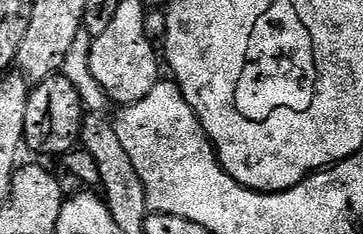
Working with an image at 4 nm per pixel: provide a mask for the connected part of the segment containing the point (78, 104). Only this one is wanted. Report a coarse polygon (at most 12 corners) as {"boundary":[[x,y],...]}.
{"boundary":[[64,74],[26,102],[23,147],[63,158],[80,143],[84,100]]}

